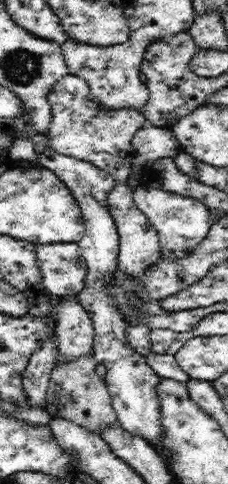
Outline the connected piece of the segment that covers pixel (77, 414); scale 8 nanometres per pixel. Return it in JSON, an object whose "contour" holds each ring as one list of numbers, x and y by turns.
{"contour":[[88,356,55,369,51,373,44,409,53,419,66,419,66,422,82,426,87,432,103,437,113,427,119,426,119,422,105,379,96,373,97,364,93,356]]}

